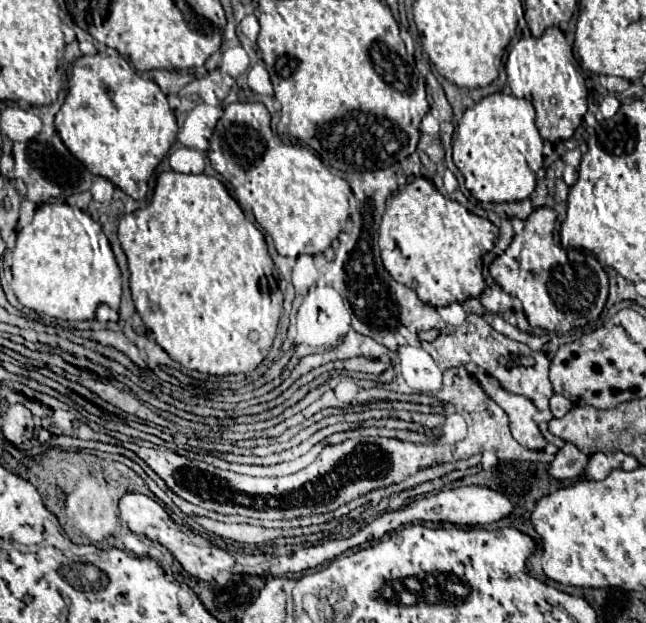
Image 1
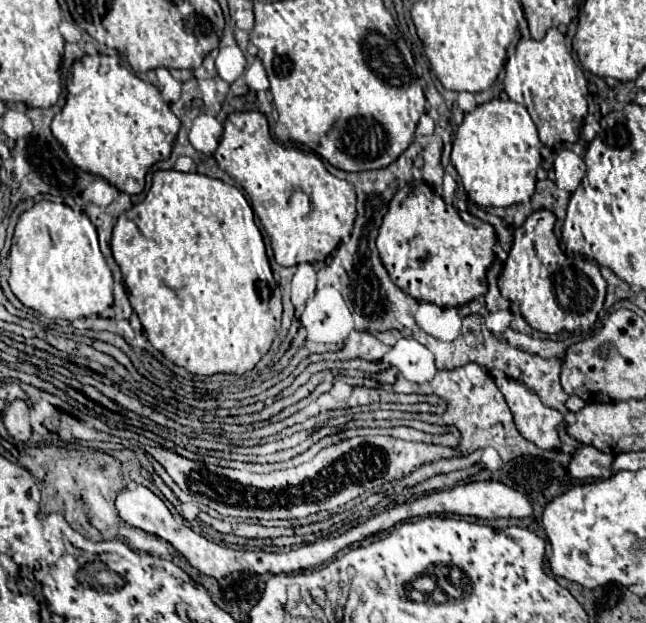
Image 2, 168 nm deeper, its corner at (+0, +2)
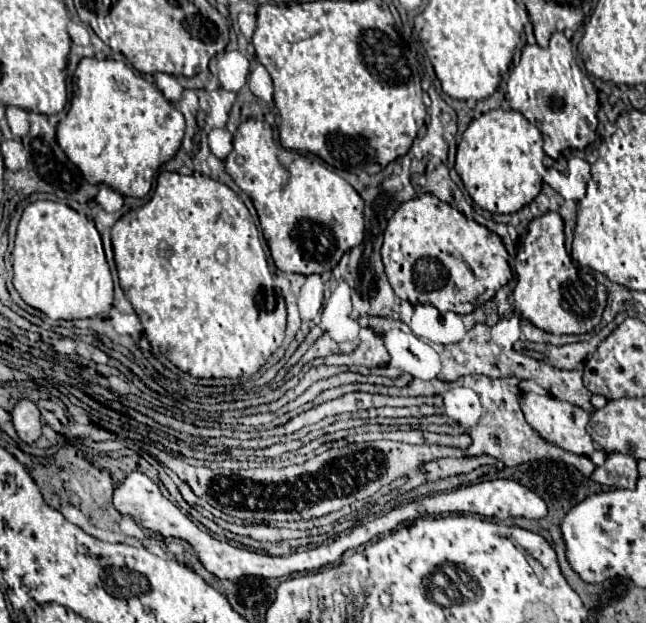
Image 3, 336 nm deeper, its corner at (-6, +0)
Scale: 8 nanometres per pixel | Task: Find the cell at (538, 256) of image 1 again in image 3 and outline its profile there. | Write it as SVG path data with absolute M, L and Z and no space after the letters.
M558 212L534 218L518 238L516 274L518 282L512 292L512 306L540 330L550 334L584 334L600 324L606 306L606 288L592 274L584 276L568 256L564 248L564 222Z

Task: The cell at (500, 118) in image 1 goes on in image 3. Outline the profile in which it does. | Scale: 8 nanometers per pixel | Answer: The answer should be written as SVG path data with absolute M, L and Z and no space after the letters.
M490 110L480 118L474 118L466 128L458 144L454 168L480 208L512 214L530 204L542 190L542 176L546 172L542 144L544 138L540 130L530 126L530 122L516 110Z

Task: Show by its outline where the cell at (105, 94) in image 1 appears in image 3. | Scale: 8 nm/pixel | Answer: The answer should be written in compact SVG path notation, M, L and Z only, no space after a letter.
M96 58L80 60L74 72L72 104L66 118L60 120L58 124L56 140L90 184L106 184L118 190L122 196L144 198L152 186L156 170L168 160L172 160L174 154L178 152L182 136L184 136L182 114L164 98L164 94L154 84L146 82L124 62Z

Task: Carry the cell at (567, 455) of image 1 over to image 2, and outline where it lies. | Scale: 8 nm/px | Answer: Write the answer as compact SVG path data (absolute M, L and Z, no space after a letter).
M582 446L570 462L570 474L574 478L610 478L612 462L612 454L604 454L594 446Z

